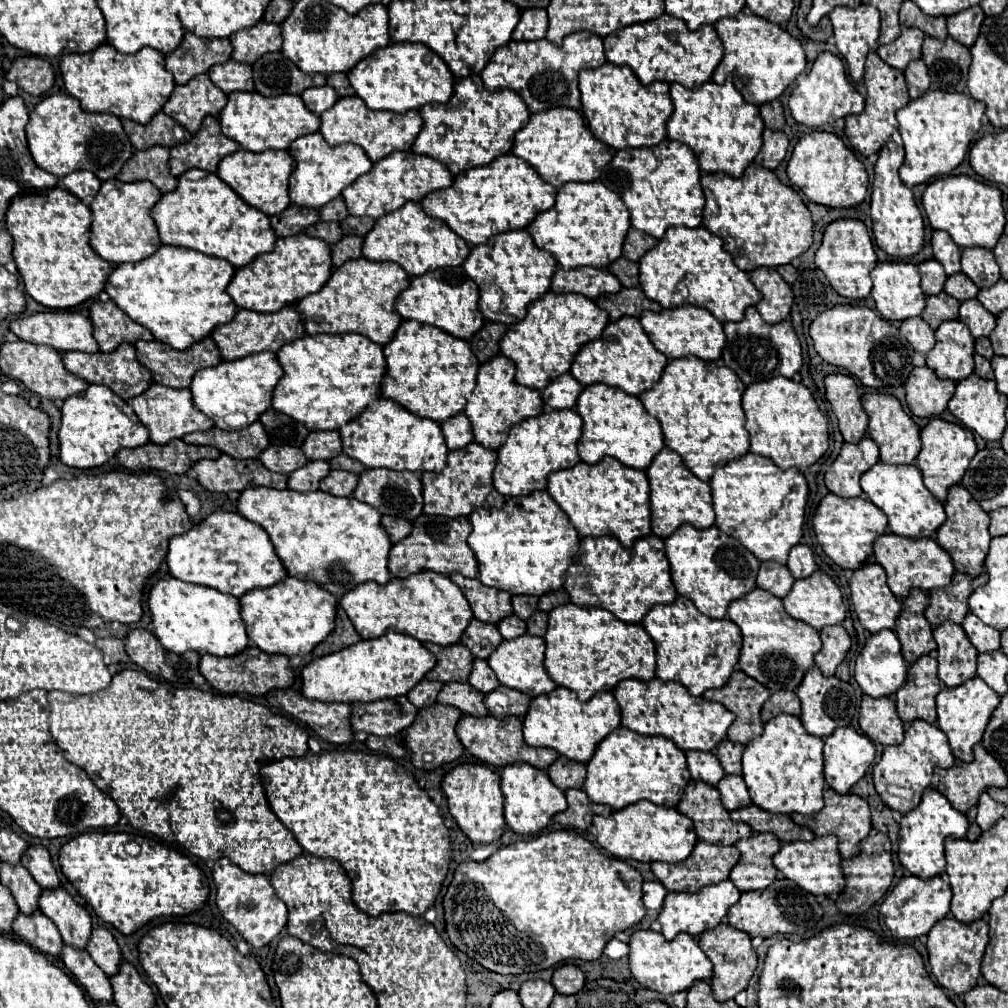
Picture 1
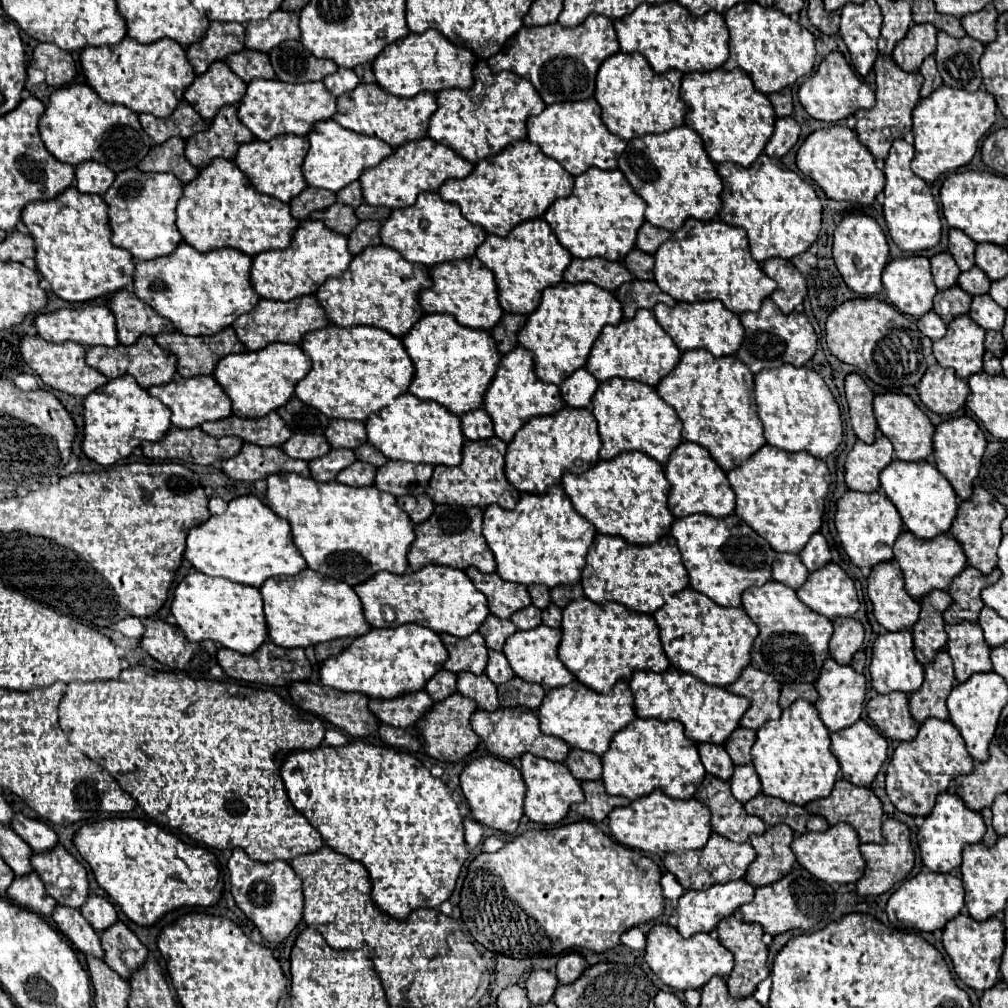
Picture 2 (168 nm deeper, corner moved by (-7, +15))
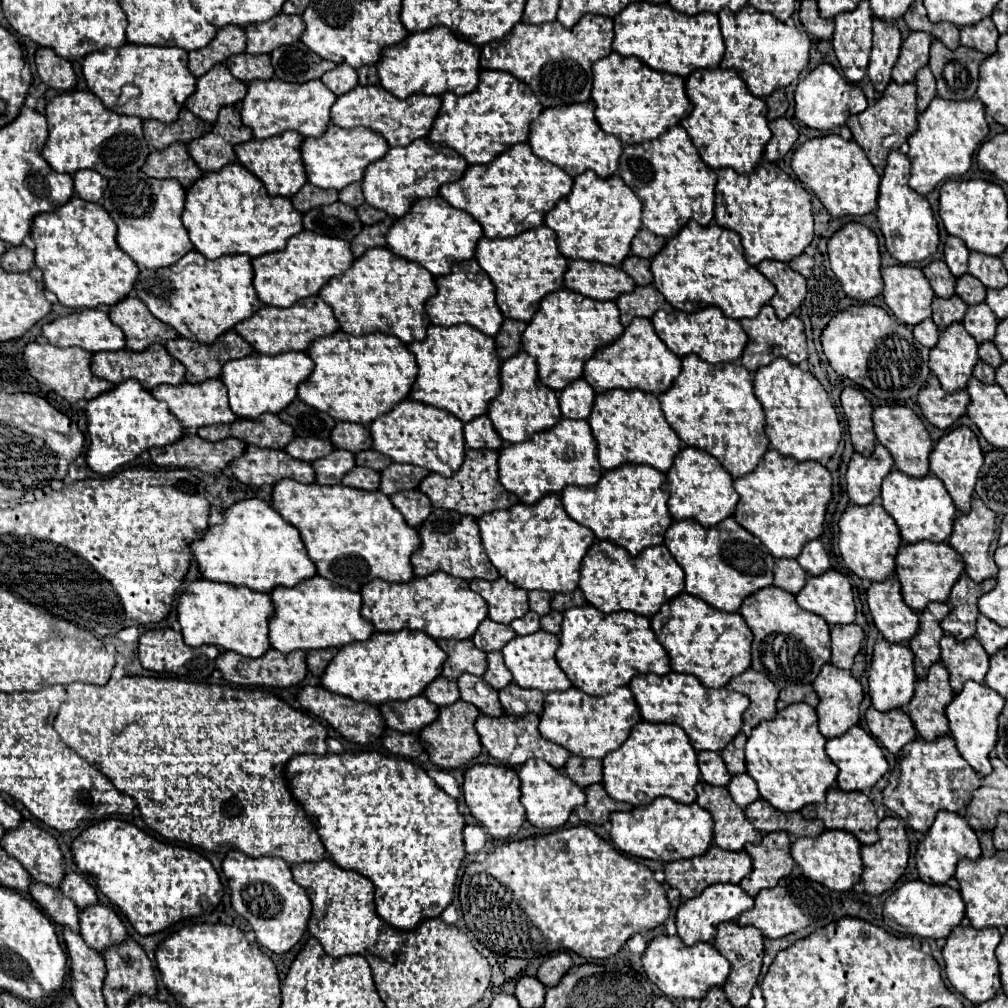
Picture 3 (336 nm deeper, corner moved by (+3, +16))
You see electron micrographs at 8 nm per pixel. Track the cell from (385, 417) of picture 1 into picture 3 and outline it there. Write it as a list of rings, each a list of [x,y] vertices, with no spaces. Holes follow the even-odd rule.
[[[408,398],[382,418],[382,428],[372,428],[370,432],[374,440],[374,450],[382,452],[394,462],[414,464],[448,478],[458,472],[464,462],[466,440],[462,428],[464,422],[452,416],[450,412]]]

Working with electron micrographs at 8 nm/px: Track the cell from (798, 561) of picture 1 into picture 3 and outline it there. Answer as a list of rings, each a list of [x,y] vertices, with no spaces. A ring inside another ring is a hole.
[[[812,540],[810,544],[806,544],[796,560],[808,572],[808,576],[820,576],[826,570],[830,570],[830,558],[820,540]]]

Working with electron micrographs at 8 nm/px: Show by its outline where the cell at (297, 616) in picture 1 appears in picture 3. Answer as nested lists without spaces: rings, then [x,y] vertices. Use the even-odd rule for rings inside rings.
[[[322,576],[304,580],[296,588],[276,588],[272,592],[272,604],[276,608],[274,618],[270,620],[270,642],[272,648],[288,654],[294,650],[324,650],[324,648],[342,648],[352,642],[368,640],[374,634],[372,622],[362,618],[362,596],[344,586],[332,584]]]

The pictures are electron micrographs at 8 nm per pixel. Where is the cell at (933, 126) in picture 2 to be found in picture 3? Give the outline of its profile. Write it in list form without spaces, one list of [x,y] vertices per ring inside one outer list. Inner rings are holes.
[[[934,98],[926,112],[918,114],[918,132],[908,138],[908,158],[912,164],[910,186],[918,194],[930,194],[938,184],[958,178],[968,172],[972,164],[972,154],[986,140],[990,128],[984,116],[984,104],[980,100],[948,102],[944,98]]]

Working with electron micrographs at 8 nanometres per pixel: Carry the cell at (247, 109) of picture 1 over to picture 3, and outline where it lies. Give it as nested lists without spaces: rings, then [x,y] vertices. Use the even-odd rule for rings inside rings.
[[[254,80],[248,84],[248,94],[242,100],[242,120],[252,128],[254,138],[272,138],[286,130],[296,130],[302,136],[322,136],[330,124],[330,108],[336,102],[336,94],[324,86],[322,80],[304,84],[272,80]]]

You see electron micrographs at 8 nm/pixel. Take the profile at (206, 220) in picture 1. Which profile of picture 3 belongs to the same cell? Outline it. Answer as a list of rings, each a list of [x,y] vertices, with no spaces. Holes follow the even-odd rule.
[[[234,162],[220,172],[204,174],[192,188],[188,188],[182,222],[194,248],[210,260],[226,254],[248,254],[256,258],[284,250],[286,242],[302,230],[302,212],[292,206],[290,198],[270,198],[264,184],[242,164]]]

